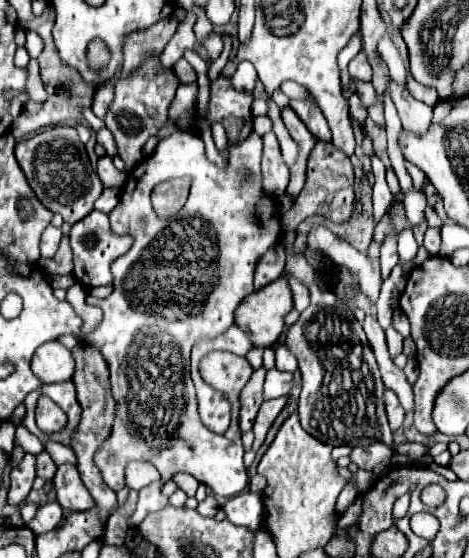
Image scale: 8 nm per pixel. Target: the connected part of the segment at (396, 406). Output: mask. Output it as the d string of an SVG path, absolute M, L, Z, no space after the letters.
M384 391L384 403L386 403L386 413L388 413L388 421L390 421L390 429L396 431L400 429L402 421L404 421L404 409L398 401L398 397L394 397L392 391Z

